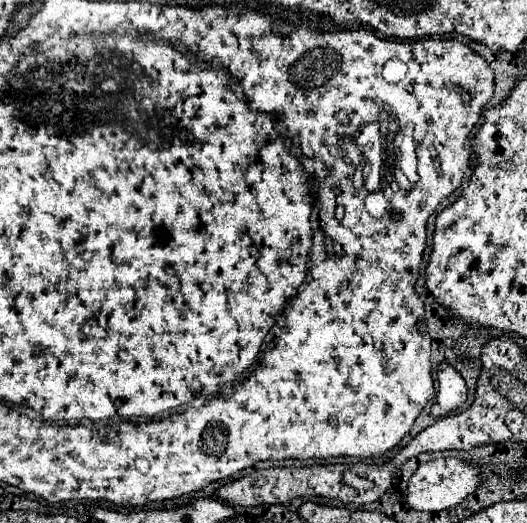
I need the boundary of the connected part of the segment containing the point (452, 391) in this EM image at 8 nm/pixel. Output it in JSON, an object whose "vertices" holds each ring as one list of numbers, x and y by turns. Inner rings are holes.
{"vertices":[[447,362,439,364,437,382,439,382,439,390,431,406,431,416,441,418,449,412,459,410,459,406,467,400,467,384,461,378,461,374]]}

